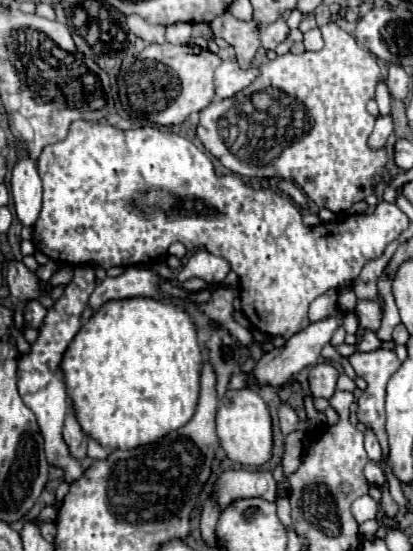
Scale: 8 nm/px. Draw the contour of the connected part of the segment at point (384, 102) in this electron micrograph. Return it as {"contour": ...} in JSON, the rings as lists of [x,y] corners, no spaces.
{"contour":[[[381,83],[381,87],[383,87],[383,97],[375,97],[375,101],[377,101],[380,115],[385,116],[390,113],[391,99],[389,99],[389,91],[387,91],[385,83]]]}

